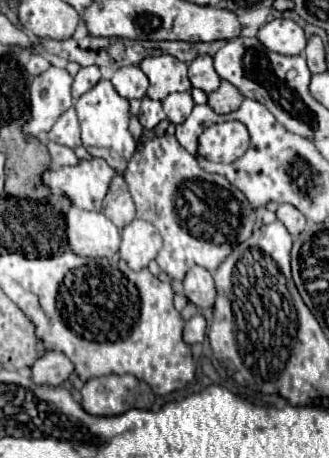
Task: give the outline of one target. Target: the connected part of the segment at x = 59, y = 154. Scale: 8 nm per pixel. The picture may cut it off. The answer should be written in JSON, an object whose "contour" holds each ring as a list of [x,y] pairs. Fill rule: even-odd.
{"contour":[[[48,143],[48,151],[50,151],[54,167],[64,167],[64,165],[76,165],[78,163],[78,157],[74,155],[74,151],[70,147],[64,147],[60,143]]]}

